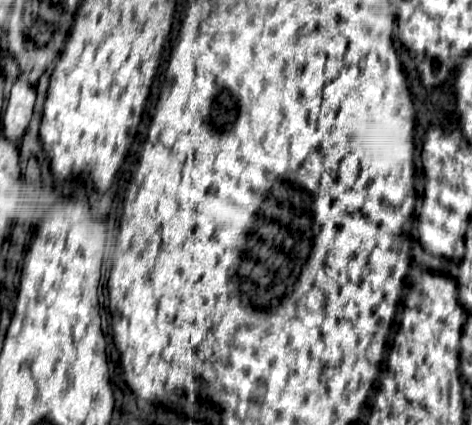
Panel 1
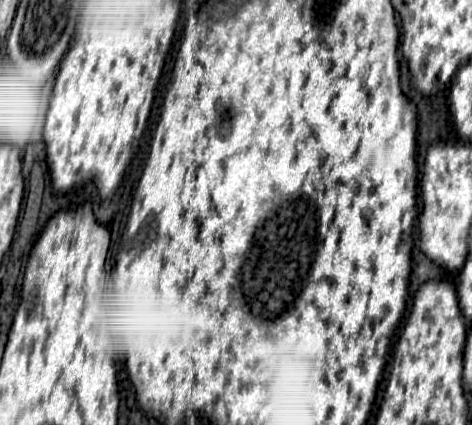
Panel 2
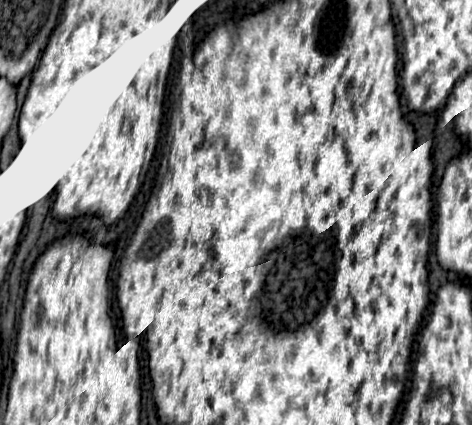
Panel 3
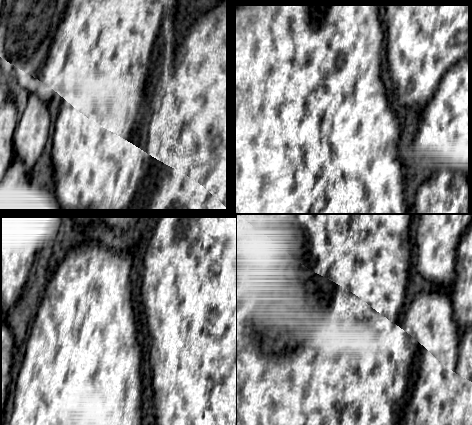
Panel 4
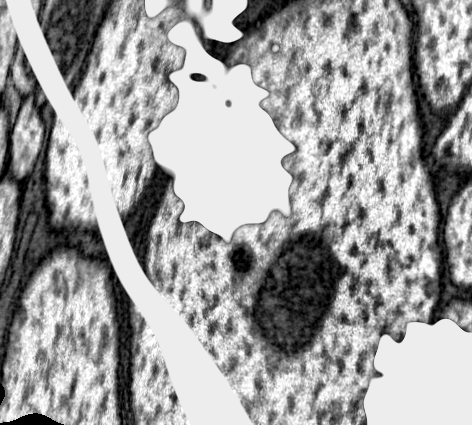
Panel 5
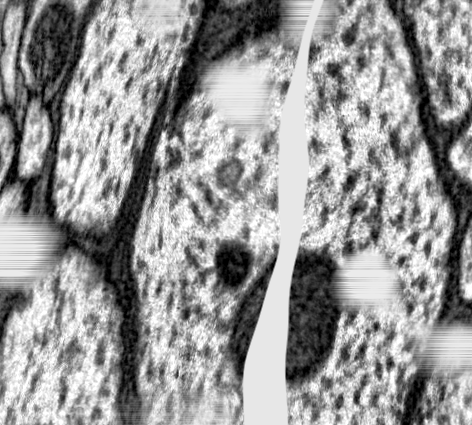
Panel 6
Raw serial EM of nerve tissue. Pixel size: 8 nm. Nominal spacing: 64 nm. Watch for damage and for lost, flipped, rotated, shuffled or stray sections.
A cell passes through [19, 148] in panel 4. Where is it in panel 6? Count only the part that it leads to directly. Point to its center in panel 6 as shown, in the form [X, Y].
[36, 138]

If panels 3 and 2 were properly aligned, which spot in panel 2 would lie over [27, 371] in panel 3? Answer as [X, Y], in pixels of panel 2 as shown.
[21, 347]

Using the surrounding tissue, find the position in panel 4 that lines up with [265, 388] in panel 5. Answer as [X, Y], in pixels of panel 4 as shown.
[253, 411]

